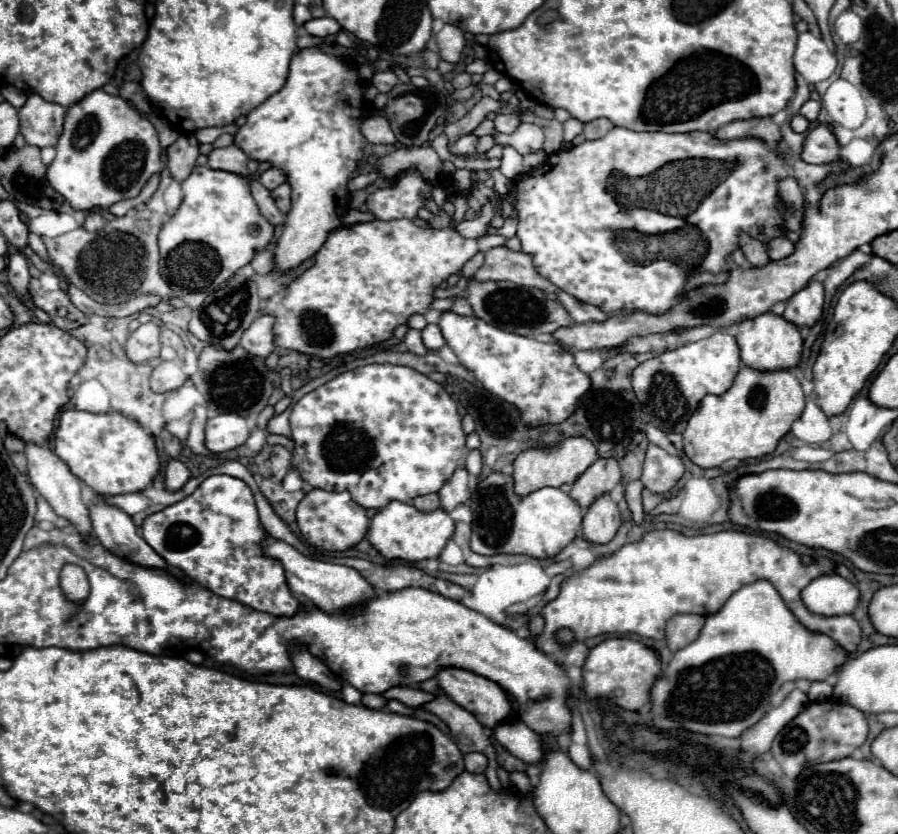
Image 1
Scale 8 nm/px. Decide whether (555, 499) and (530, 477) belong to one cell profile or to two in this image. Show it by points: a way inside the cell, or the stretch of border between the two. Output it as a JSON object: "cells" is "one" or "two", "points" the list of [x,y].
{"cells":"two","points":[[510,471],[513,477],[511,482],[513,492],[520,497],[531,495],[534,491],[544,487],[560,488]]}

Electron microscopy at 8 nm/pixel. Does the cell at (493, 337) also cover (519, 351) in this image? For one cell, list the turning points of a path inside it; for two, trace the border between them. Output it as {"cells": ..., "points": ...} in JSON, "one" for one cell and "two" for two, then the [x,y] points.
{"cells":"one","points":[[522,345]]}

